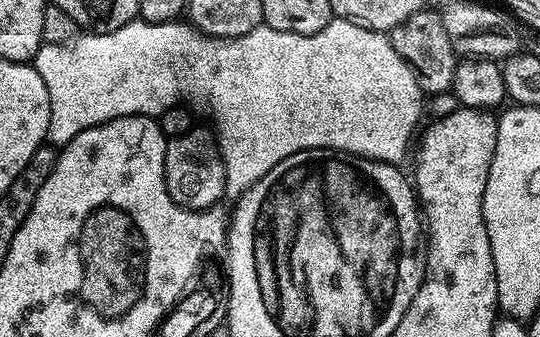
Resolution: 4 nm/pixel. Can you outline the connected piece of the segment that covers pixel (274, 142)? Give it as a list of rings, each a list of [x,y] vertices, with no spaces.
[[[136,19],[125,27],[117,27],[112,33],[92,33],[79,35],[72,43],[62,45],[49,45],[44,43],[37,51],[33,62],[37,75],[45,82],[45,91],[49,91],[49,131],[47,141],[52,146],[62,147],[68,145],[81,131],[85,131],[94,125],[100,125],[106,121],[112,121],[118,117],[154,117],[166,109],[172,109],[175,105],[190,107],[196,114],[204,113],[211,117],[210,128],[215,134],[215,142],[219,144],[219,150],[225,163],[225,187],[224,194],[228,198],[237,199],[257,179],[261,179],[281,159],[293,155],[297,151],[306,149],[334,149],[341,153],[350,153],[356,157],[368,157],[374,161],[402,162],[407,148],[411,145],[411,136],[419,125],[419,116],[425,113],[425,93],[420,89],[419,77],[409,62],[394,50],[392,38],[387,33],[378,33],[365,27],[357,27],[357,23],[333,19],[324,29],[317,31],[317,35],[297,35],[289,31],[277,31],[268,25],[258,25],[253,31],[249,31],[240,37],[211,37],[191,23],[182,25],[182,20],[166,21],[160,25],[154,25],[142,19]]]

